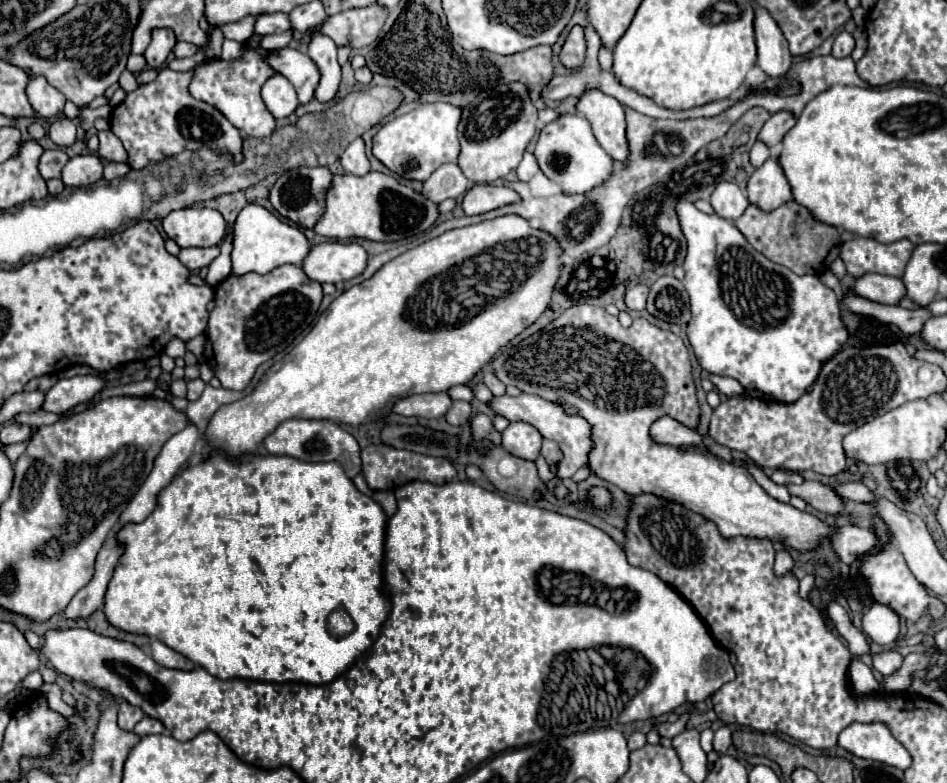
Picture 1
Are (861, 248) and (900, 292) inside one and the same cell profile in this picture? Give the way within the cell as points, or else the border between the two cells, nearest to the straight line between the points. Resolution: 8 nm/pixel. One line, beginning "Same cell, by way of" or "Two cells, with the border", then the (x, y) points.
Two cells, with the border (850, 281), (859, 279), (860, 277), (867, 275), (868, 273), (902, 278)

